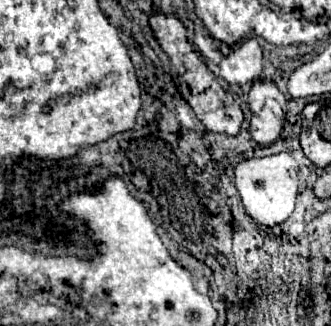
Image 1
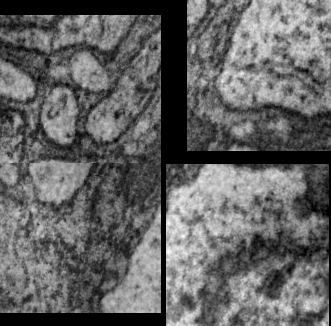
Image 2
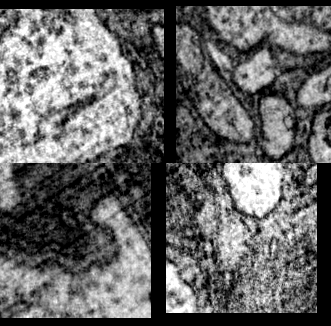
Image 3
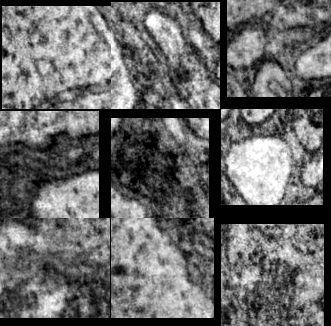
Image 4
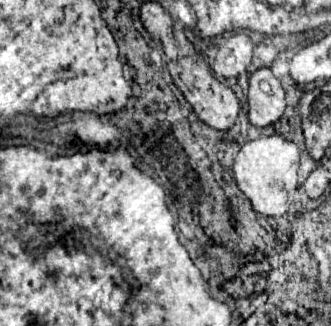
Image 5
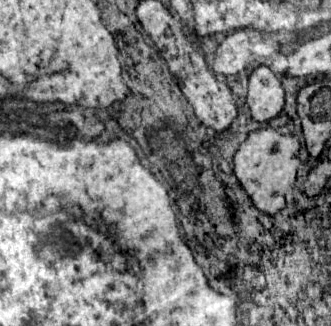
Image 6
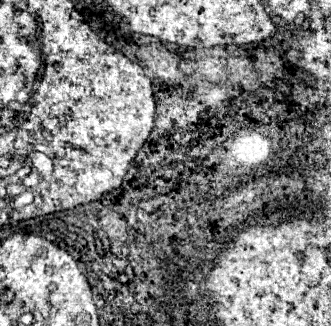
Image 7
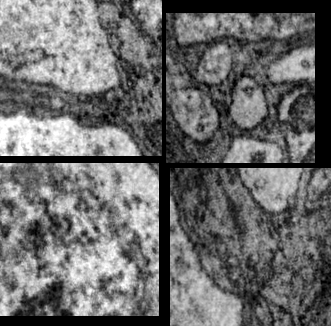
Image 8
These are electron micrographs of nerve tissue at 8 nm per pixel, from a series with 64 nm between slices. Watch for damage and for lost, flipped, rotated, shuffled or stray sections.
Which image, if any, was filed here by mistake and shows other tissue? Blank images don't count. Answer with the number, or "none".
7

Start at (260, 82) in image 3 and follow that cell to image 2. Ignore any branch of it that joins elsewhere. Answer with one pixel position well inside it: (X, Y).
(87, 73)

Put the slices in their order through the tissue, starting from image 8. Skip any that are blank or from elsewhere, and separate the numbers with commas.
8, 6, 5, 2, 4, 1, 3

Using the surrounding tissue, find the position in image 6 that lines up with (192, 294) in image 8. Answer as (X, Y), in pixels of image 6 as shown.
(188, 289)

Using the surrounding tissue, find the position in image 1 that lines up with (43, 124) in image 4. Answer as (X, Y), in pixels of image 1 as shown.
(55, 122)

